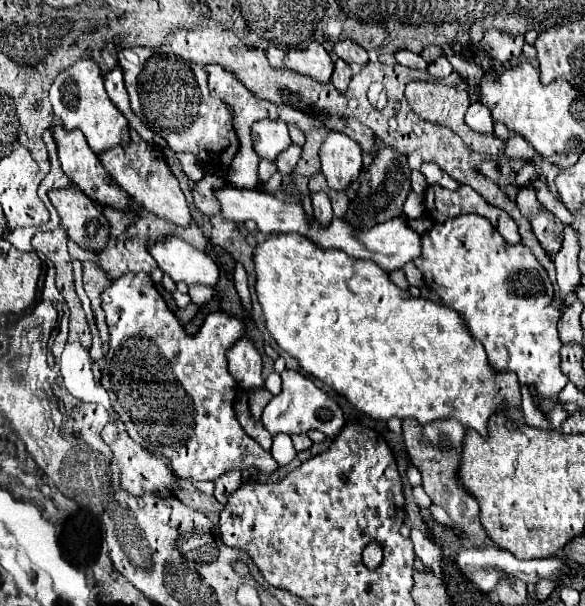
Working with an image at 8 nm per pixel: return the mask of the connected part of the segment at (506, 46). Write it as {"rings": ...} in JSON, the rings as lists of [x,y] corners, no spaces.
{"rings":[[[489,30],[483,38],[483,48],[489,56],[497,58],[499,62],[507,62],[511,58],[521,56],[521,46],[523,46],[523,34],[519,36],[509,36],[497,30]]]}

